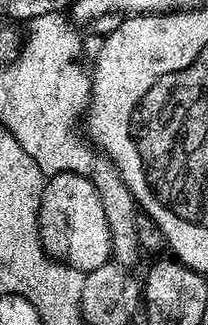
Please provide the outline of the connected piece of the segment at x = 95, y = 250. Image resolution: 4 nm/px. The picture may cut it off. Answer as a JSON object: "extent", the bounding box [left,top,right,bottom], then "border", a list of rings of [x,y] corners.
{"extent":[38,172,112,273],"border":[[[63,172],[45,179],[38,206],[38,234],[49,256],[82,273],[93,272],[98,266],[109,263],[112,254],[110,226],[106,226],[102,198],[98,198],[91,176]]]}

